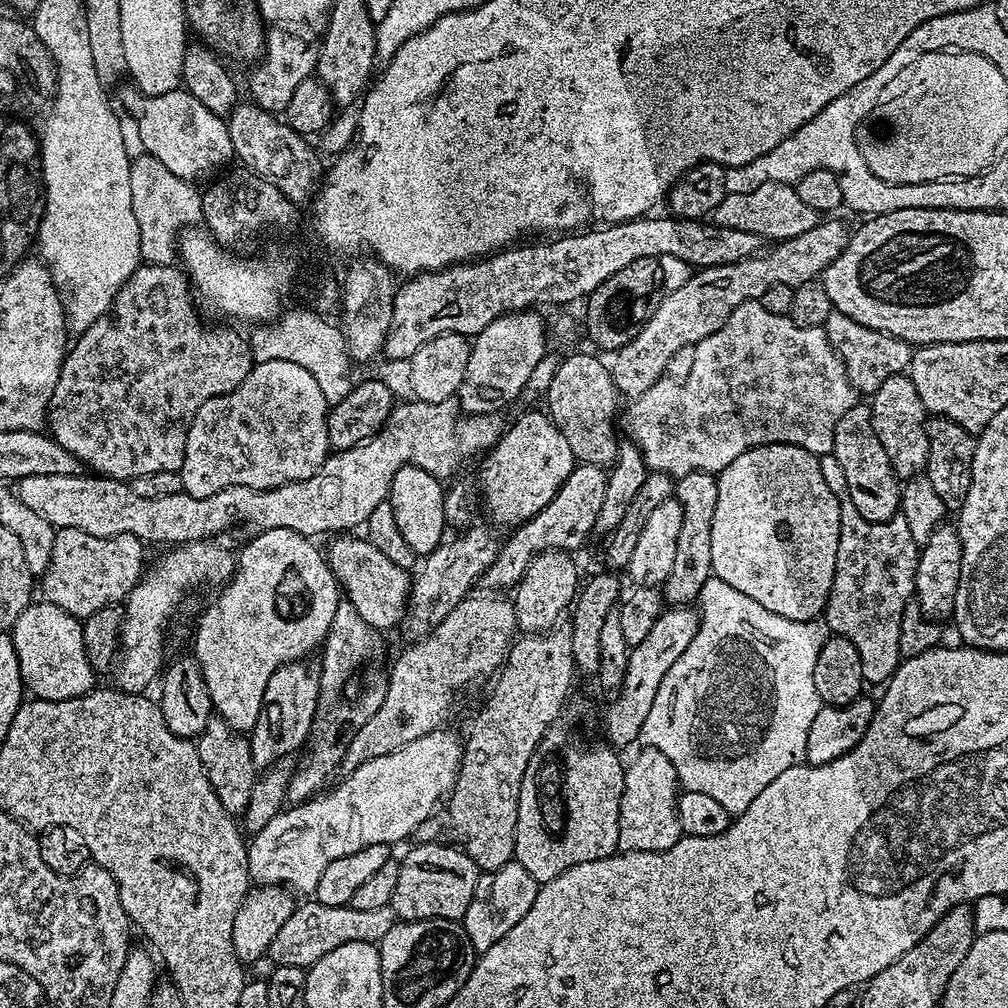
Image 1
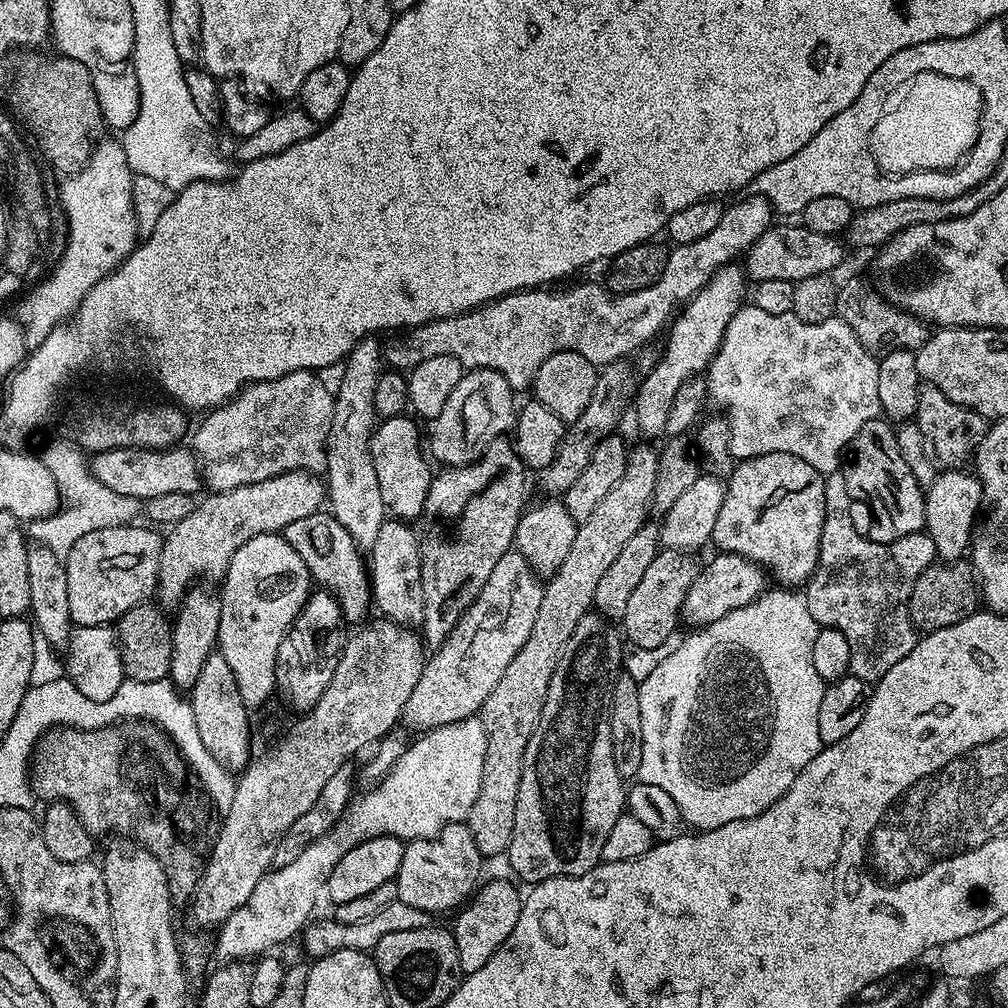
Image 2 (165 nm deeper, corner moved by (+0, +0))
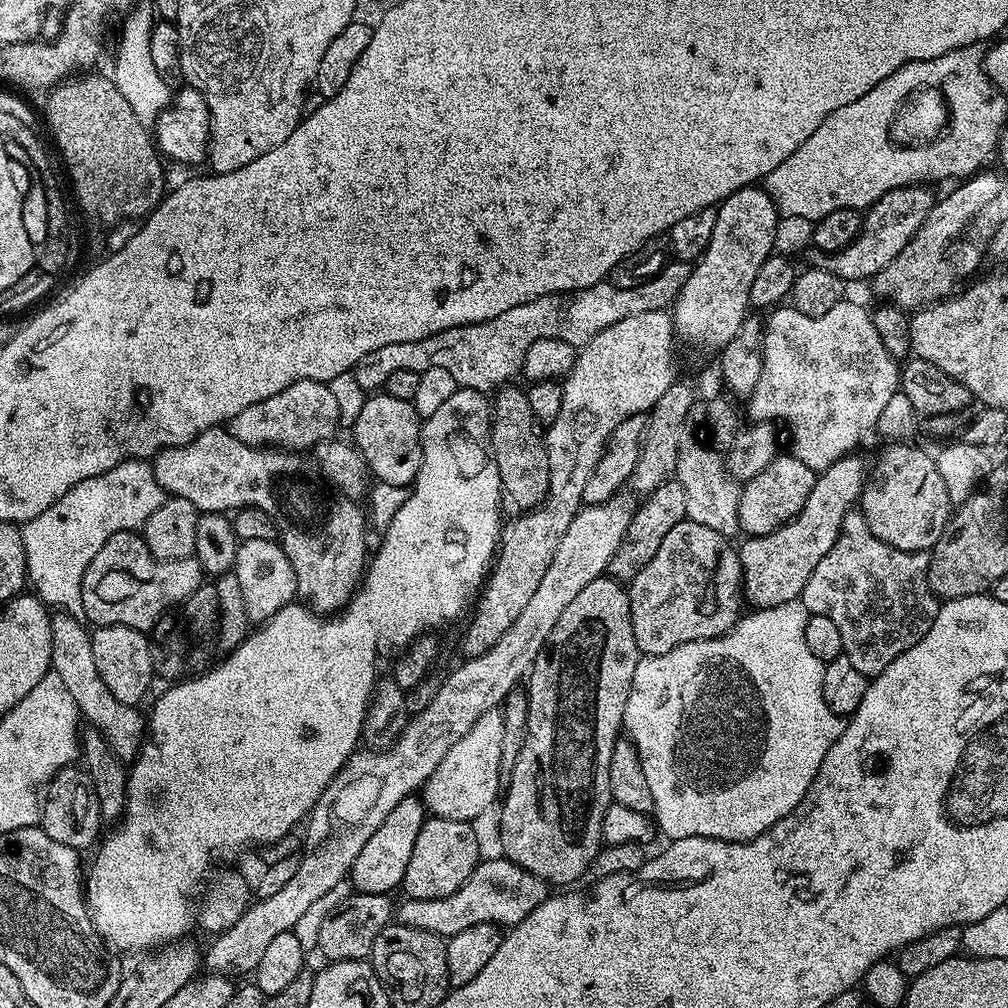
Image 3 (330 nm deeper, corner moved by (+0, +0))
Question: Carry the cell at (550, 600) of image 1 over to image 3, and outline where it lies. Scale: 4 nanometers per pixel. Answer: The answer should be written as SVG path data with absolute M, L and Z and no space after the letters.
M504 386L495 393L491 401L492 423L490 425L490 447L496 459L500 486L505 497L517 504L517 509L537 508L548 497L550 486L550 462L544 445L541 425L534 410L530 408L528 393L523 387Z

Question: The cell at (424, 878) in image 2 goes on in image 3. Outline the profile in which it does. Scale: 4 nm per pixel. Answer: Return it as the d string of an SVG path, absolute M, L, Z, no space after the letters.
M432 816L425 819L422 830L418 830L418 839L414 842L414 850L410 854L410 863L406 866L406 874L402 892L407 899L414 898L446 898L446 894L454 894L474 874L476 865L482 859L480 840L471 823L466 820L451 820Z

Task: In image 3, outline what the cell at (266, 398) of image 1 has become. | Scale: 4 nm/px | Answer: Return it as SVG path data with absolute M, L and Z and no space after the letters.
M322 380L294 382L290 386L286 386L286 390L278 390L278 394L273 394L271 398L262 398L262 402L254 402L250 406L246 406L246 410L242 410L242 414L238 414L230 422L230 431L242 442L291 450L296 454L300 454L303 448L312 450L323 440L333 439L337 435L336 428L339 429L340 427L338 402L334 399L334 394L330 394L327 383Z

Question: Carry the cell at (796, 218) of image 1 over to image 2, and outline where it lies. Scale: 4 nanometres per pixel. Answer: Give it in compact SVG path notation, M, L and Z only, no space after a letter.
M745 195L743 199L737 204L729 203L725 207L718 226L714 226L710 234L697 238L695 242L675 245L669 251L668 261L662 274L642 290L613 294L607 287L601 285L599 288L596 284L578 284L574 288L566 289L565 292L552 292L556 290L511 292L509 296L493 300L492 303L473 311L463 312L460 316L442 318L429 324L422 324L418 328L407 329L403 334L393 335L391 337L393 340L389 344L385 343L382 348L384 363L392 370L410 370L426 358L438 358L438 354L446 354L458 358L458 362L466 370L473 368L494 370L502 374L502 378L506 378L506 382L514 390L520 390L533 387L542 362L546 362L546 358L550 358L550 354L555 352L577 352L582 354L582 358L597 366L623 361L635 348L640 348L647 340L654 339L659 334L660 327L662 332L665 325L673 319L677 309L687 304L695 292L702 290L702 286L706 286L706 282L718 269L743 257L748 247L766 229L772 227L774 213L765 196Z

